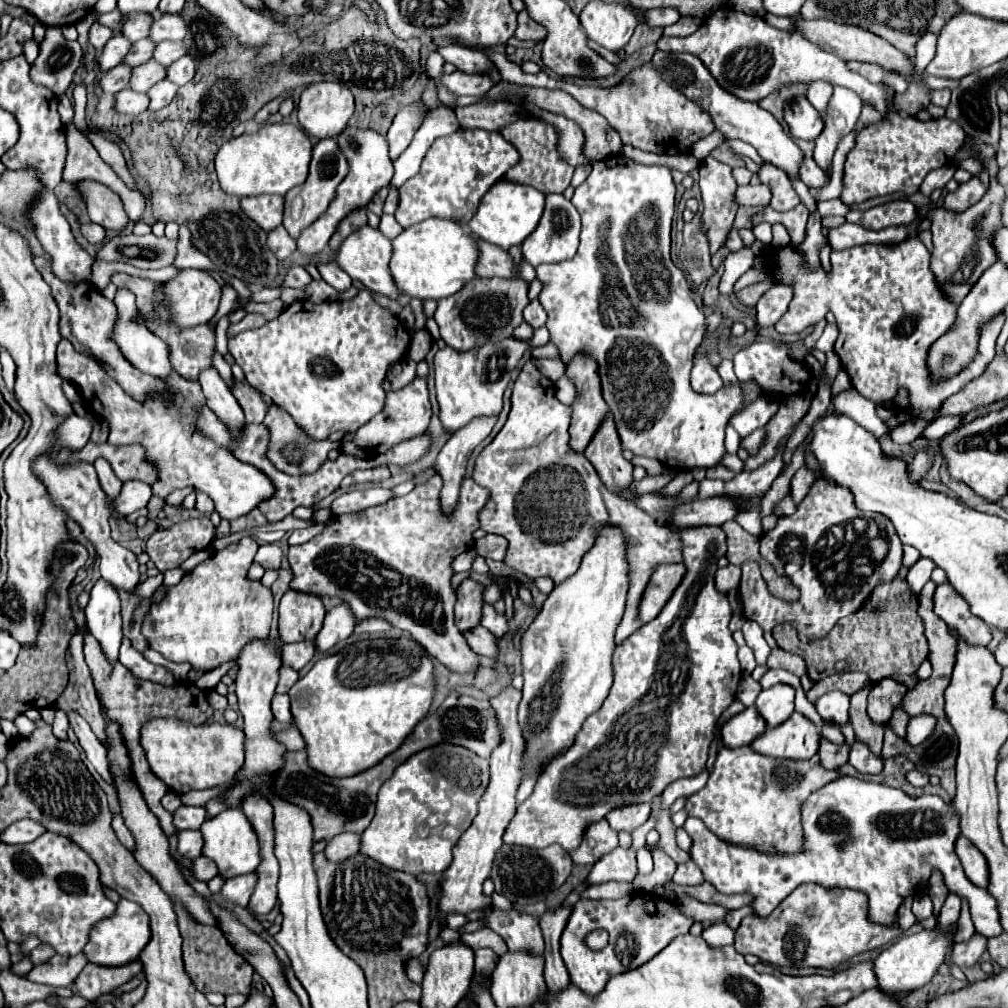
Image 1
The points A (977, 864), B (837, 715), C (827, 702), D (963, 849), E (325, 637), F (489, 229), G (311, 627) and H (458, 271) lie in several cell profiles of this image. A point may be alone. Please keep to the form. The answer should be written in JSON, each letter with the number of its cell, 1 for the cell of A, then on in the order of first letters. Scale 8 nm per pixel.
{"A":1,"B":2,"C":2,"D":1,"E":3,"F":4,"G":5,"H":6}

